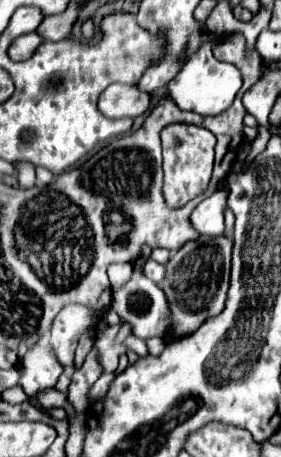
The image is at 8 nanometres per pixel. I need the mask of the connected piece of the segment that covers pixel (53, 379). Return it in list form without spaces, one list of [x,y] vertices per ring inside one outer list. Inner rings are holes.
[[[39,343],[21,355],[17,367],[21,371],[19,385],[29,397],[33,397],[39,389],[53,387],[63,373],[63,365],[57,361],[53,349],[49,345],[41,347]]]

